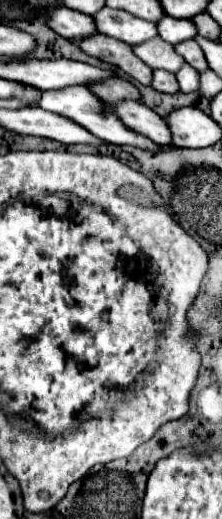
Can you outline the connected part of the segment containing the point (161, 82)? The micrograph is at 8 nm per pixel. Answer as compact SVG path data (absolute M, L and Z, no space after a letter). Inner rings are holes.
M155 70L153 72L153 80L151 80L151 88L155 88L157 92L171 94L171 92L177 92L179 90L179 84L175 80L175 74L163 72L163 70Z

